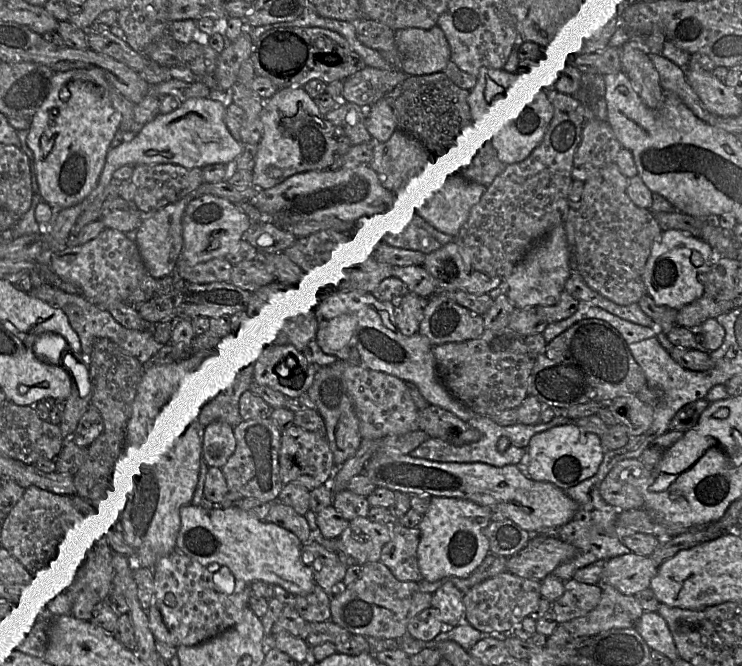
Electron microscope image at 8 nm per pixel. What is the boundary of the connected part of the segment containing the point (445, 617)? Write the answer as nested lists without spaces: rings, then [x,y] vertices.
[[[445,582],[432,594],[431,606],[437,609],[443,623],[457,626],[465,621],[464,593],[451,582]]]

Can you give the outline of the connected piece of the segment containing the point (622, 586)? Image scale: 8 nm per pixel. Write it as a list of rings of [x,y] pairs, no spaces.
[[[634,552],[616,556],[606,561],[602,585],[610,585],[624,595],[634,596],[650,587],[657,570],[649,556]]]

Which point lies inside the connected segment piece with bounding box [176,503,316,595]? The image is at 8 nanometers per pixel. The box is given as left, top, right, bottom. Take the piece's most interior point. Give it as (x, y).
(254, 550)

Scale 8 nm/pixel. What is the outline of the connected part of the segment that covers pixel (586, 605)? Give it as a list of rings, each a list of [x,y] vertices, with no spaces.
[[[574,578],[564,582],[564,593],[552,603],[551,610],[559,624],[585,616],[599,603],[601,584],[585,584]]]

